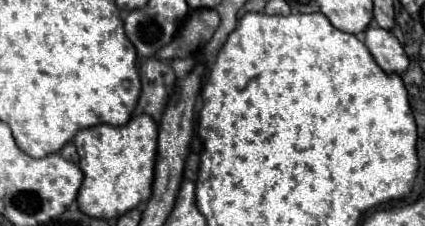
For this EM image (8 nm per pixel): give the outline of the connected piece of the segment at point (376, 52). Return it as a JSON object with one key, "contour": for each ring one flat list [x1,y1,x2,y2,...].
{"contour":[[368,25,364,29,364,43,368,51,372,53,374,61,386,73,404,73,406,71,408,57,392,31,386,31,376,25]]}

